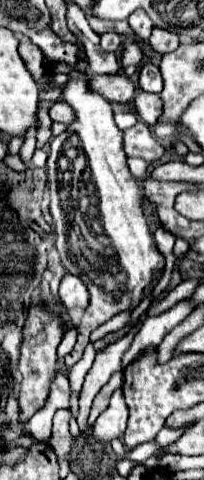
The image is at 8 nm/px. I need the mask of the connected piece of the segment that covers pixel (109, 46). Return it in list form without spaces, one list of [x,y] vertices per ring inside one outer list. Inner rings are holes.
[[[103,33],[101,35],[101,49],[109,53],[119,53],[121,51],[121,37],[117,33]]]

